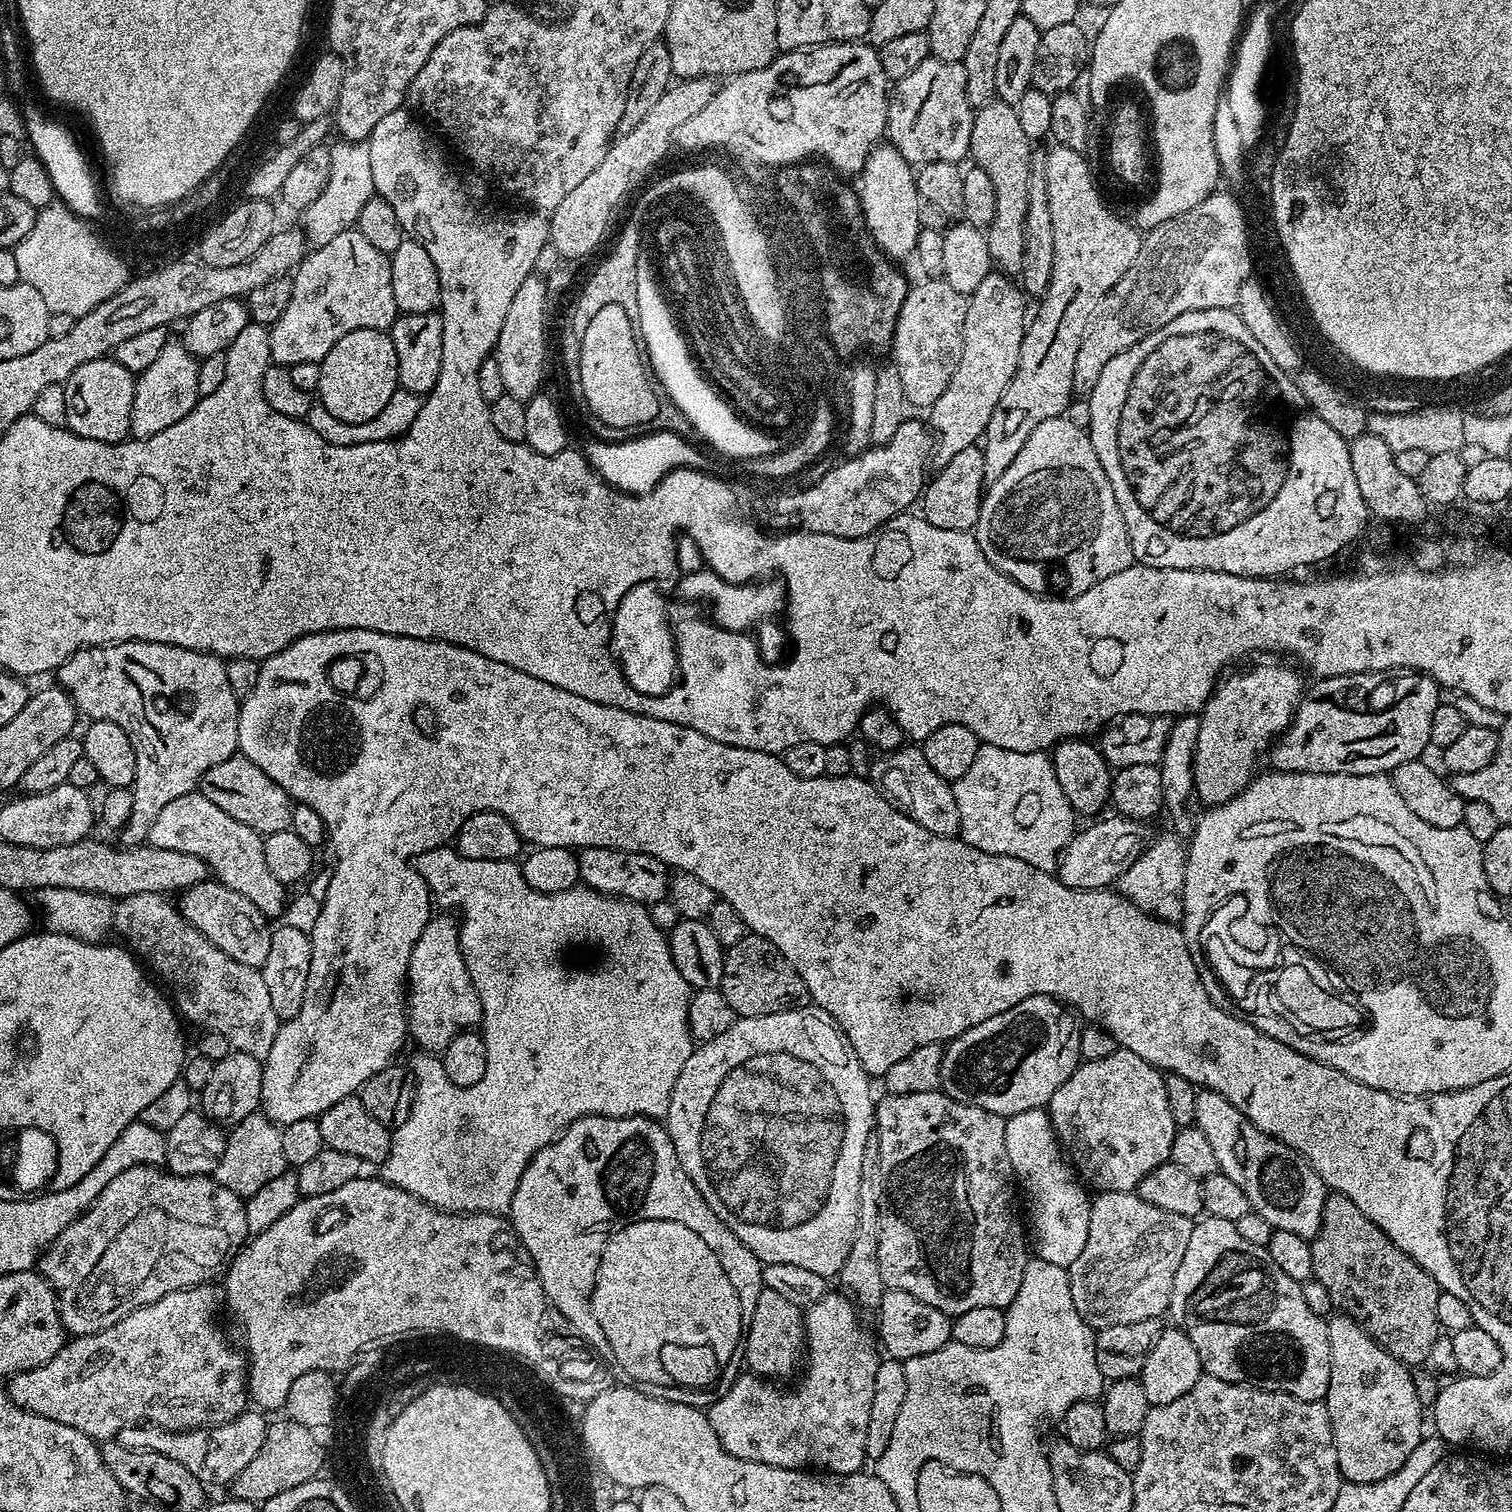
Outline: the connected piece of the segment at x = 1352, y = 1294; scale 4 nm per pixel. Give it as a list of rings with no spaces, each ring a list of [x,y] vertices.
[[[1339,1194],[1329,1195],[1324,1200],[1320,1230],[1311,1246],[1315,1266],[1313,1277],[1326,1286],[1333,1305],[1343,1315],[1352,1317],[1395,1360],[1409,1366],[1424,1366],[1431,1361],[1434,1342],[1442,1335],[1438,1318],[1438,1298],[1442,1289],[1425,1268],[1407,1256],[1349,1196]]]

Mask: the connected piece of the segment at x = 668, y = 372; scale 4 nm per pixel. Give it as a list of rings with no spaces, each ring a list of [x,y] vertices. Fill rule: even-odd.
[[[646,258],[640,259],[639,279],[637,281],[638,318],[641,319],[643,338],[646,340],[649,365],[661,386],[661,389],[670,396],[673,404],[681,414],[694,426],[695,430],[724,458],[760,457],[779,451],[784,442],[779,435],[768,433],[751,424],[740,424],[728,412],[728,408],[718,400],[718,395],[712,394],[710,388],[696,376],[692,362],[688,360],[686,348],[678,332],[674,330],[670,316],[664,308],[662,298],[656,292],[653,275]]]

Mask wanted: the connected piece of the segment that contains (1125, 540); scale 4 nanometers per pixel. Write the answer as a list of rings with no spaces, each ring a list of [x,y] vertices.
[[[1067,415],[1055,416],[1026,438],[1026,446],[1018,450],[1018,458],[1002,470],[1002,478],[991,481],[974,529],[982,554],[998,571],[1004,572],[1026,590],[1047,594],[1052,598],[1067,598],[1086,594],[1098,582],[1131,568],[1134,563],[1132,543],[1114,486],[1106,478],[1106,470],[1092,445],[1092,437],[1083,427],[1068,420]]]

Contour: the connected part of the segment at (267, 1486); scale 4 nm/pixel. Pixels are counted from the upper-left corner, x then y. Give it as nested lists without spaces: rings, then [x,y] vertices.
[[[282,1416],[282,1419],[276,1421],[273,1419],[269,1423],[262,1450],[245,1470],[232,1479],[231,1495],[259,1506],[265,1500],[274,1498],[274,1494],[294,1490],[294,1486],[302,1486],[302,1482],[312,1480],[323,1471],[326,1460],[326,1450],[317,1436],[315,1429],[306,1427],[292,1417]]]

